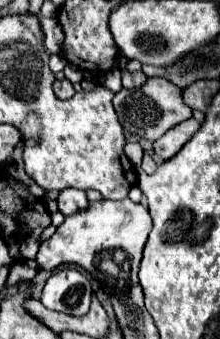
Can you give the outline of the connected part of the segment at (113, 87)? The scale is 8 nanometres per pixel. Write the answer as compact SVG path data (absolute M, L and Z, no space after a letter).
M113 68L104 74L104 85L111 91L117 93L122 89L121 70Z

